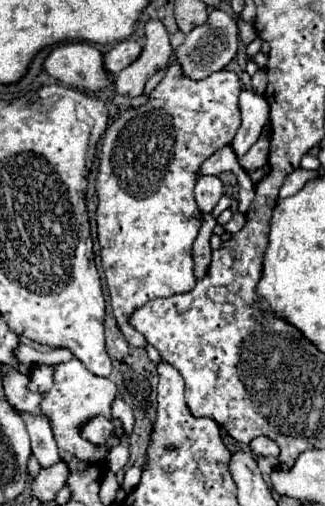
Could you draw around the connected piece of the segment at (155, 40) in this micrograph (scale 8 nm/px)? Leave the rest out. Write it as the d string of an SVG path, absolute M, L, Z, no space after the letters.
M149 21L145 25L143 53L115 77L115 91L127 93L129 97L143 95L145 83L151 75L169 65L171 53L173 49L169 45L169 33L165 25L161 21Z

